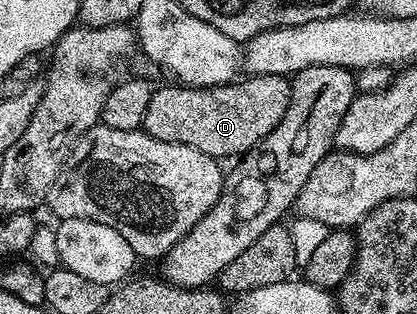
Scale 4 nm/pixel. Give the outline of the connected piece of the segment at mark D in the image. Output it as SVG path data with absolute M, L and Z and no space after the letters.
M257 74L244 77L244 82L232 80L225 86L208 85L206 88L196 88L182 84L163 86L152 89L151 99L145 108L142 131L162 142L185 144L189 148L197 148L216 160L234 159L254 151L257 143L264 138L270 138L273 128L285 116L287 105L291 99L291 82L281 74Z

